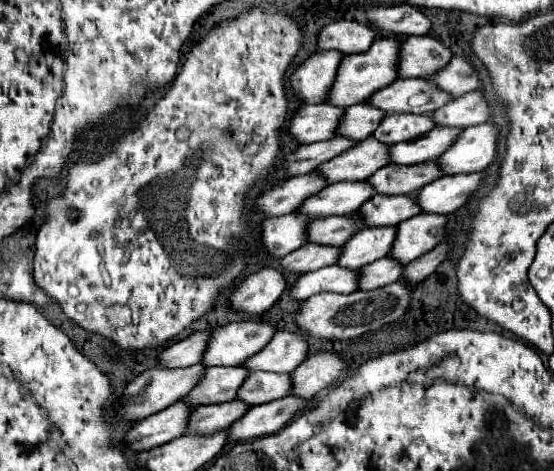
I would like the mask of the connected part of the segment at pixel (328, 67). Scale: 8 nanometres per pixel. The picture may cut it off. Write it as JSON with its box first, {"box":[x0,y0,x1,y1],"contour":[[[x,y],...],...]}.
{"box":[290,50,344,104],"contour":[[[336,50],[314,52],[308,56],[290,76],[290,88],[294,90],[296,98],[304,104],[324,102],[336,78],[342,56],[344,54],[338,54]]]}

